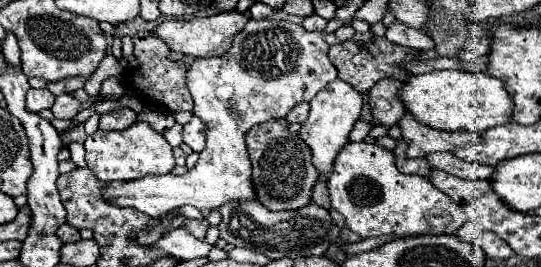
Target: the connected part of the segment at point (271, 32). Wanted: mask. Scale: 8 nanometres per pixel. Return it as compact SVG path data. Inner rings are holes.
M251 18L239 36L233 38L227 54L201 58L189 66L187 88L195 102L193 114L207 126L207 148L201 152L195 168L183 176L163 174L131 182L109 182L103 196L153 218L185 204L199 210L215 210L227 202L255 200L245 134L255 124L285 118L295 104L309 102L323 86L337 78L337 68L327 56L329 44L323 36L325 32L307 32L295 22Z

